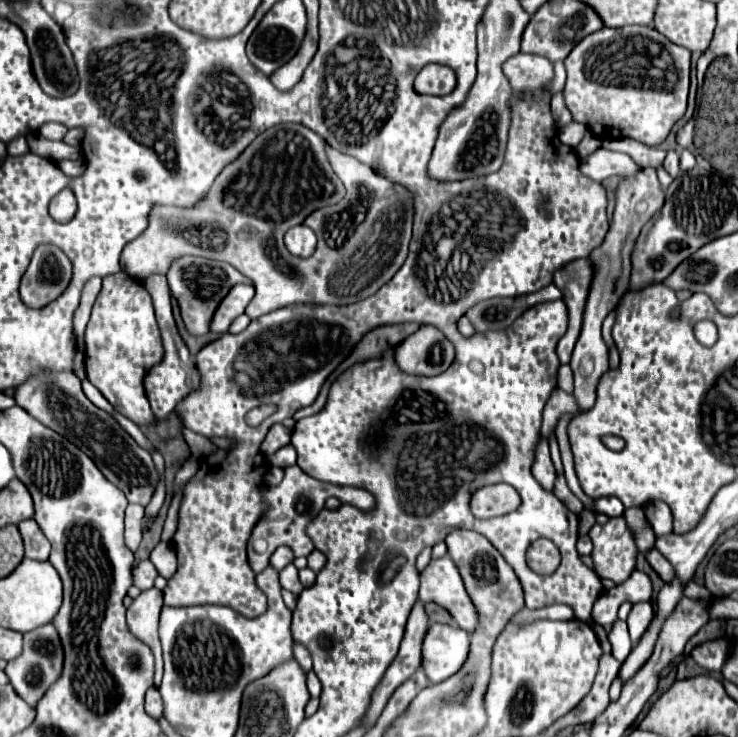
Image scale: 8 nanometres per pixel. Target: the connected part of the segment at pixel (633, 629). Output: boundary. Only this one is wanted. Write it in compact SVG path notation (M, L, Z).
M650 601L646 603L636 603L628 615L628 629L630 629L630 639L636 645L640 641L640 637L644 635L644 631L648 629L648 625L654 619L654 607Z

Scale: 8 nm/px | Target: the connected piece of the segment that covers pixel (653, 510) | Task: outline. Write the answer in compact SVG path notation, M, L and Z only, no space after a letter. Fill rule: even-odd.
M654 501L654 503L644 507L644 513L646 513L656 535L672 531L672 513L670 513L670 507L666 503Z

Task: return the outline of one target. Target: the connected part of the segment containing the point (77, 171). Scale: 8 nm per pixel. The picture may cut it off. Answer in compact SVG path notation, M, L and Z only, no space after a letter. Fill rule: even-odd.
M68 159L60 161L60 163L58 163L58 167L60 167L68 177L78 177L78 175L82 175L82 173L84 173L84 169L86 169L84 161L68 161Z

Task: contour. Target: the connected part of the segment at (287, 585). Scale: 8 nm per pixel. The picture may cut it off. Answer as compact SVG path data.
M290 563L288 567L284 567L282 571L280 571L280 585L284 587L284 589L288 589L288 591L292 591L294 595L300 595L302 593L302 583L300 583L300 579L298 579L298 569L294 567L294 563Z

